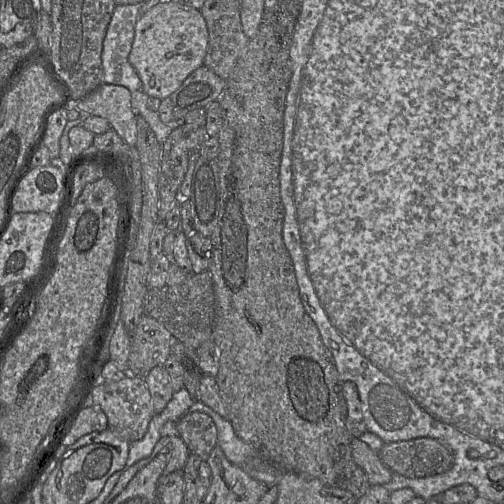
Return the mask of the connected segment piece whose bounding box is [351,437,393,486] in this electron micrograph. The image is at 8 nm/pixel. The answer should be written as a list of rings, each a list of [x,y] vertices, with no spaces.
[[[355,437],[351,441],[351,451],[356,464],[366,473],[370,486],[386,485],[391,481],[392,471],[383,463],[378,452],[367,443]]]

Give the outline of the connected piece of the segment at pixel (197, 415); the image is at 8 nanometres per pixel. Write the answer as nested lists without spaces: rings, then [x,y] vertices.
[[[187,412],[176,421],[176,428],[190,453],[207,461],[217,445],[217,428],[212,418],[203,412]]]

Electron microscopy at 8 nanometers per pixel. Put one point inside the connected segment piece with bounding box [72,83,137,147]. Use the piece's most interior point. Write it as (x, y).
(112, 102)

